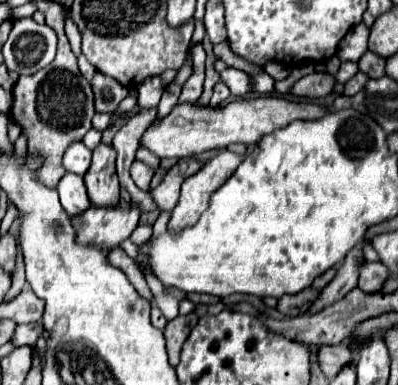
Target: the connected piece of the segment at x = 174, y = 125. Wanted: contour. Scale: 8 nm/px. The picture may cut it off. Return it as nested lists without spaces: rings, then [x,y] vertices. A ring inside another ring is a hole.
[[[280,96],[238,100],[238,102],[230,102],[226,106],[216,106],[216,108],[200,106],[200,104],[192,104],[192,102],[176,104],[168,116],[156,118],[140,136],[140,146],[150,150],[152,154],[156,154],[158,158],[182,158],[170,168],[166,178],[150,192],[156,206],[166,212],[170,212],[176,206],[184,178],[198,172],[202,166],[200,160],[190,158],[190,156],[198,156],[198,154],[202,154],[206,150],[214,150],[214,148],[226,148],[232,142],[254,144],[260,140],[260,136],[270,134],[278,128],[284,128],[294,120],[316,120],[322,114],[324,114],[324,108],[318,104],[294,102],[294,100],[286,100]],[[174,154],[180,154],[180,156],[174,156]],[[180,166],[186,166],[186,170],[182,170]]]

